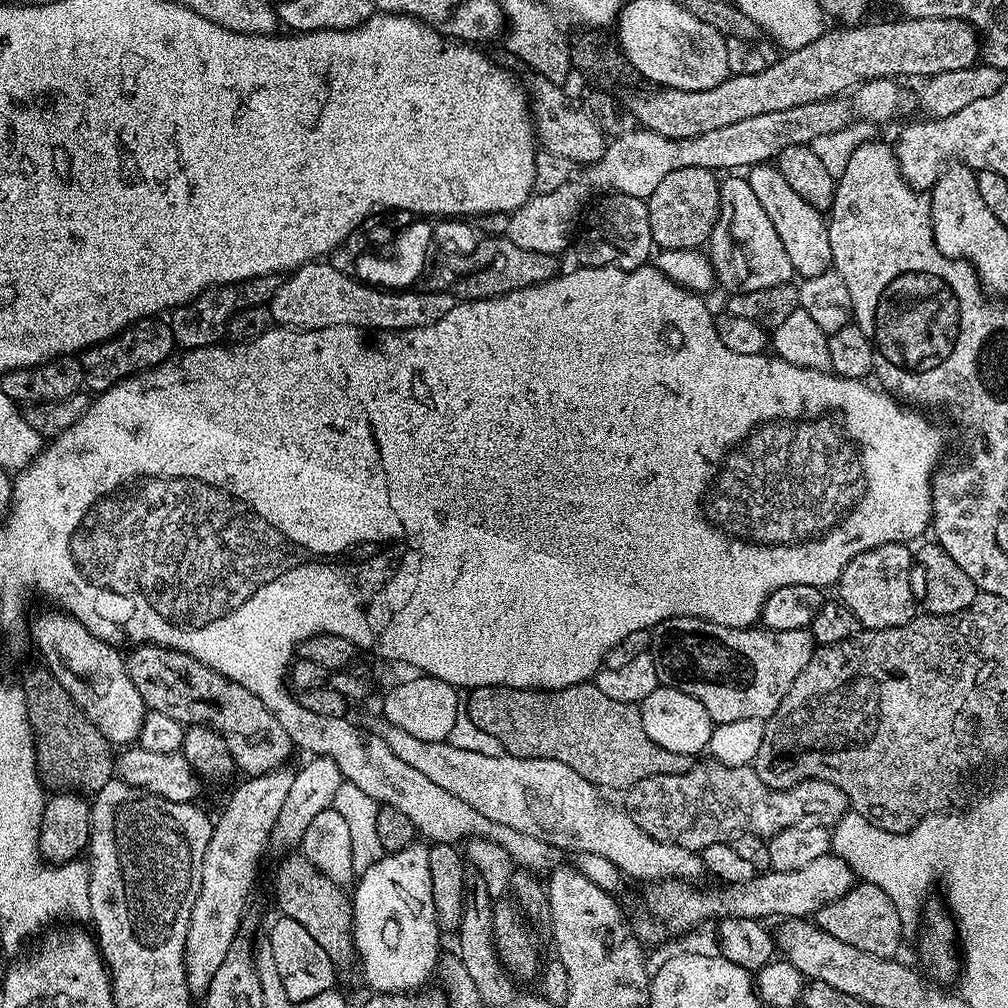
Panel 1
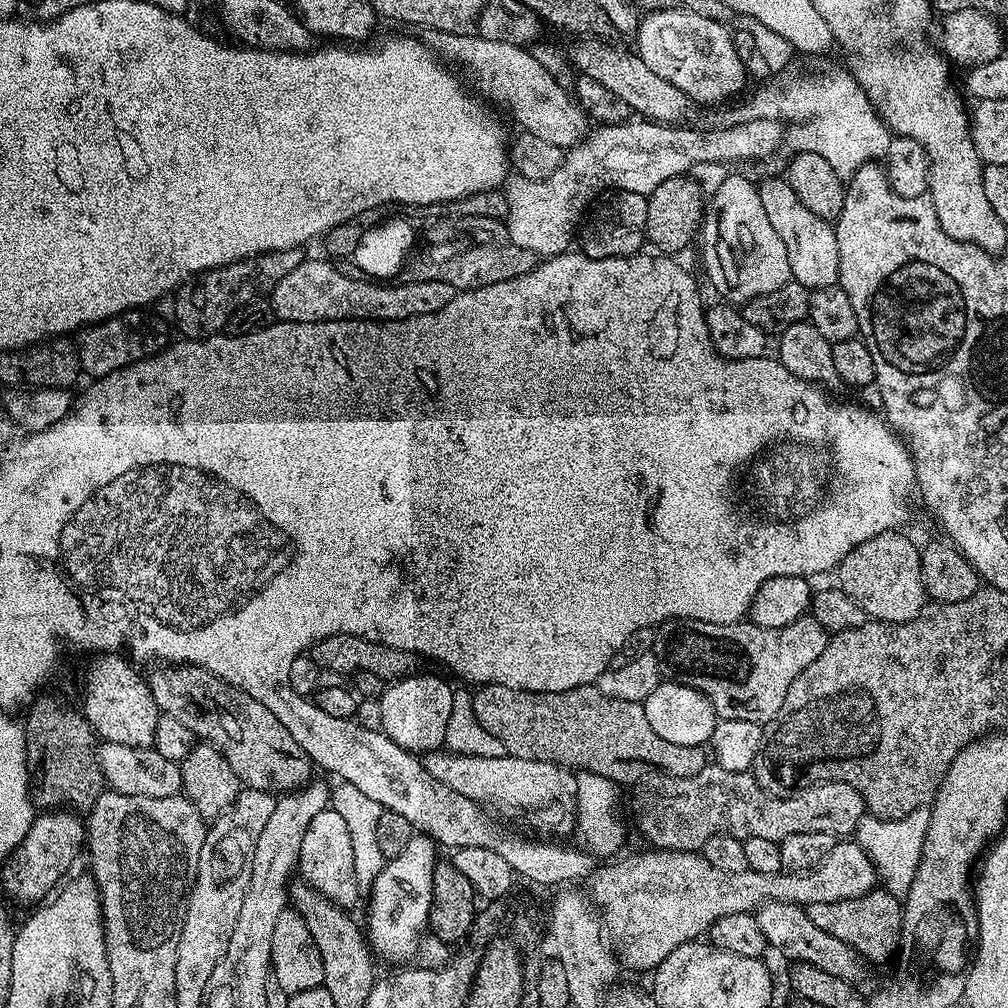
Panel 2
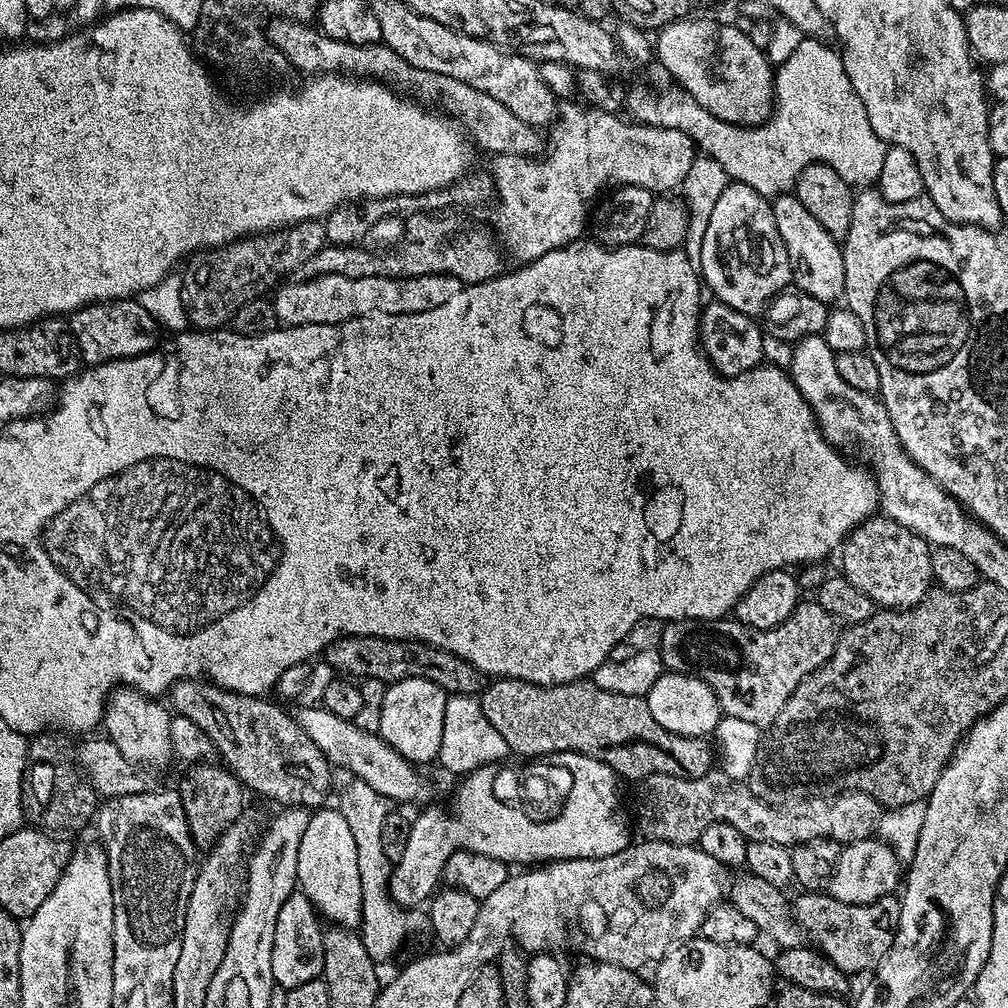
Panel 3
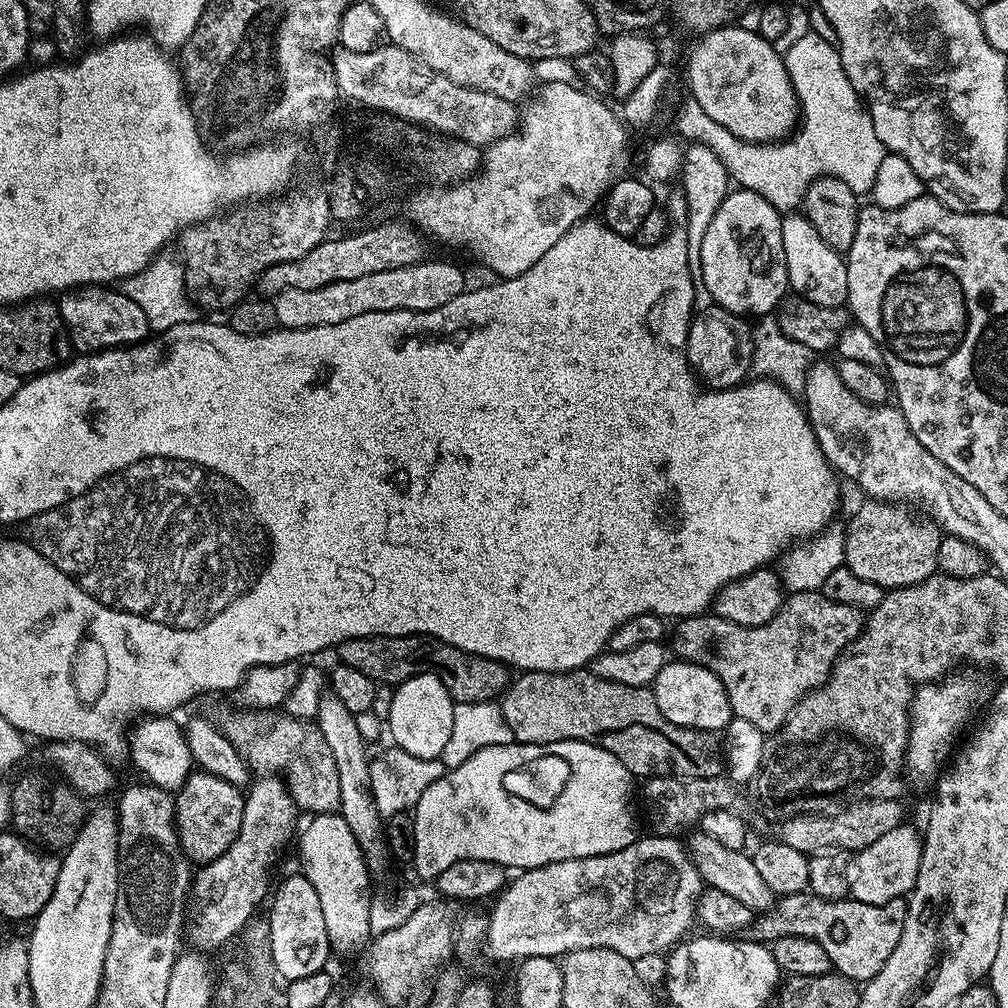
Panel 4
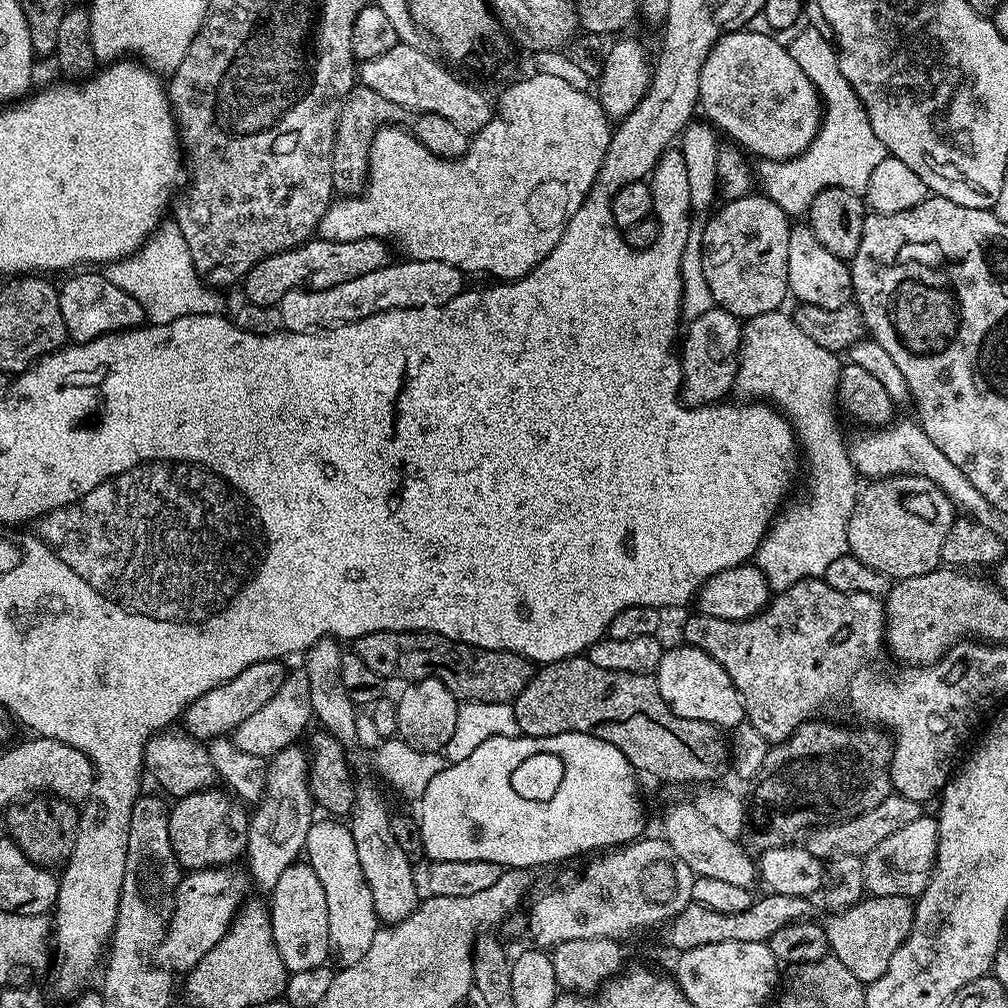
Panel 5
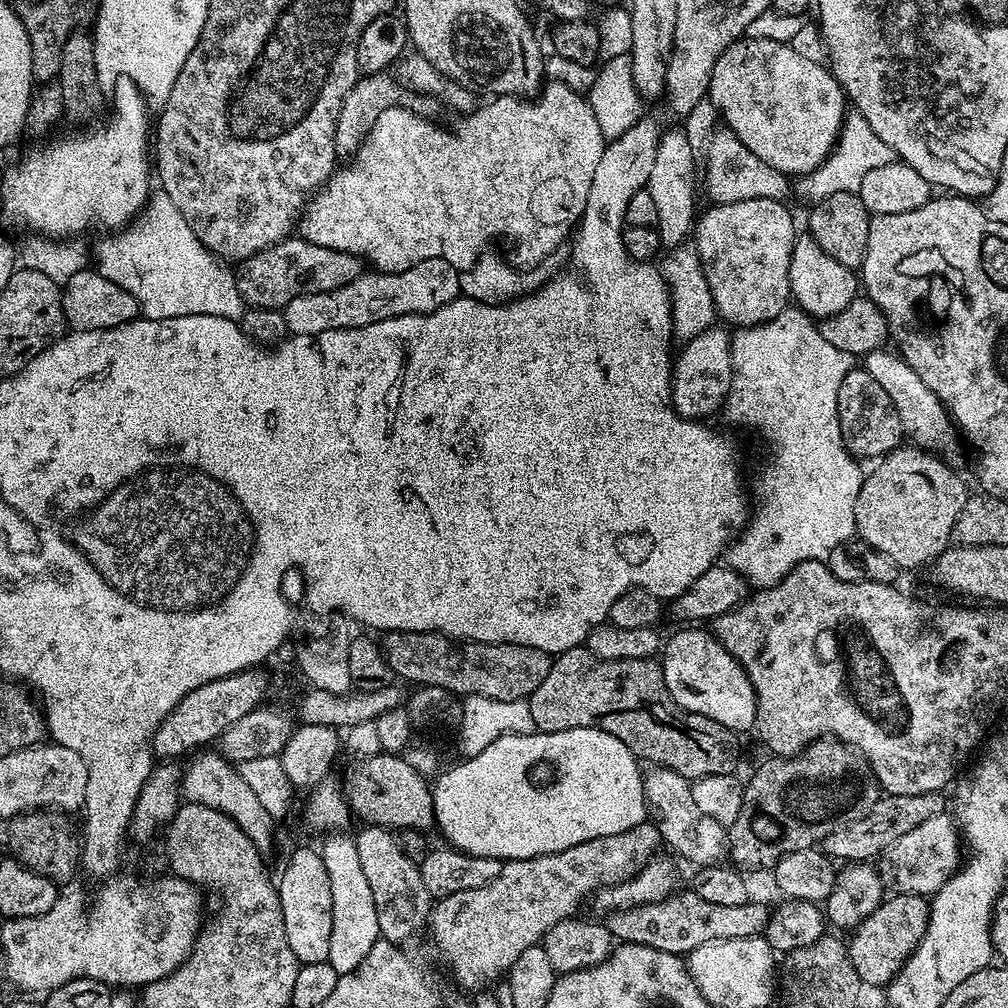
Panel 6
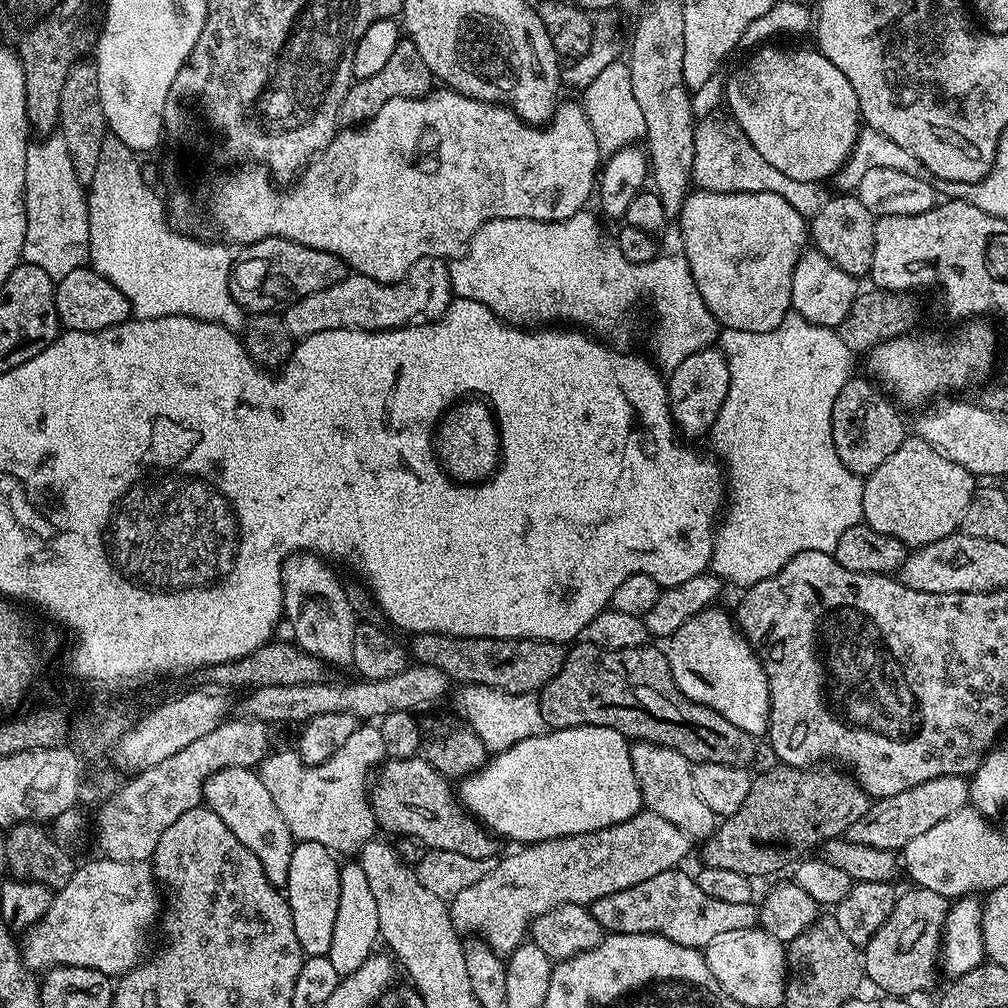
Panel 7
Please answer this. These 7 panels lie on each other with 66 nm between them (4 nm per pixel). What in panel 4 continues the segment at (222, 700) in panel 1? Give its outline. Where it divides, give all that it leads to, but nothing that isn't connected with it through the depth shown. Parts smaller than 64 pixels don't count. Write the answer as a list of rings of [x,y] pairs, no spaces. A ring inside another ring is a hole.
[[[235,710],[224,712],[215,717],[214,723],[218,731],[234,746],[234,750],[248,763],[249,769],[260,776],[279,774],[285,788],[294,798],[297,809],[301,813],[319,814],[322,812],[336,812],[340,806],[340,787],[338,786],[338,762],[326,746],[326,738],[322,738],[320,725],[311,719],[302,720],[289,716],[280,710]]]

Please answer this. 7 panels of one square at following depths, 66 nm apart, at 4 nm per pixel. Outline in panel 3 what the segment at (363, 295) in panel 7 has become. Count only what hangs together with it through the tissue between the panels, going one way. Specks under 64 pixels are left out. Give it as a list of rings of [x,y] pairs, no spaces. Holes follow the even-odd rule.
[[[342,274],[315,276],[309,280],[289,279],[275,289],[271,297],[279,323],[297,328],[307,324],[338,324],[370,314],[422,314],[422,310],[435,310],[460,293],[461,283],[450,274],[422,274],[414,278],[397,276],[371,276],[370,278],[342,278]]]

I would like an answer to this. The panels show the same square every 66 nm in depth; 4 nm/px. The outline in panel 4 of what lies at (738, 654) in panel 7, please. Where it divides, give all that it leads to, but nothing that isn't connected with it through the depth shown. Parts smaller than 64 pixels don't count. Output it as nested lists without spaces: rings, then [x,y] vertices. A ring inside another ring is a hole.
[[[669,659],[656,675],[651,689],[656,696],[658,710],[662,710],[662,714],[670,722],[674,722],[674,726],[719,733],[727,728],[734,718],[728,695],[720,679],[709,668],[691,664],[689,660]]]

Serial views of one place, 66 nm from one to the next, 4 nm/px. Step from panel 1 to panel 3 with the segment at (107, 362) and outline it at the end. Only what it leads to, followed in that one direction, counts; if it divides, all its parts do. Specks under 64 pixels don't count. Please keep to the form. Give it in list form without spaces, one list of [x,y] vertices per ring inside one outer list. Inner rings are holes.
[[[129,298],[127,300],[104,300],[101,304],[87,304],[77,312],[71,313],[67,317],[68,329],[72,331],[72,336],[76,340],[76,348],[80,351],[80,359],[85,365],[105,364],[111,360],[121,360],[130,358],[138,354],[146,354],[157,347],[156,332],[158,325],[154,318],[150,318],[146,306],[140,304],[139,299]]]

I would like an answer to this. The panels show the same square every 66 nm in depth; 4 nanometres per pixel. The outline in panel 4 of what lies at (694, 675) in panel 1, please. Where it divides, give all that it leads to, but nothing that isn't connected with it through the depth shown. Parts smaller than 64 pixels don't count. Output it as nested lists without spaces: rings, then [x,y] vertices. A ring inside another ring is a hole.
[[[794,592],[785,599],[783,606],[762,626],[747,628],[734,622],[726,622],[715,614],[686,616],[675,621],[676,637],[672,644],[676,647],[675,655],[682,660],[689,660],[703,668],[709,668],[722,682],[728,695],[735,718],[746,718],[746,722],[758,726],[765,734],[779,730],[791,714],[792,708],[808,692],[819,688],[828,681],[832,668],[840,659],[845,648],[857,640],[862,627],[861,609],[842,606],[830,602],[823,592]]]

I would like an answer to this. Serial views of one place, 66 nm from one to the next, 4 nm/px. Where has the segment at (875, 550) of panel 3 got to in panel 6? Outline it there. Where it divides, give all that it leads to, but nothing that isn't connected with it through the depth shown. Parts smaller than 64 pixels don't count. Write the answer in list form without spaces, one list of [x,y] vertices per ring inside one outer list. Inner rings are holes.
[[[901,446],[889,452],[872,473],[865,475],[854,506],[856,536],[869,548],[886,554],[900,570],[923,569],[943,554],[952,540],[954,522],[958,522],[958,514],[962,514],[970,495],[963,478],[947,468],[940,461],[943,459],[911,447]]]

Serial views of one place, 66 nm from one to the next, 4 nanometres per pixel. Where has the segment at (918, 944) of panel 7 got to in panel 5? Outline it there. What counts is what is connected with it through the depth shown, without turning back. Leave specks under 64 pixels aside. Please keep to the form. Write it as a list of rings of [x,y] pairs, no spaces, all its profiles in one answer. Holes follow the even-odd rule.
[[[868,896],[854,906],[837,911],[829,915],[832,917],[828,924],[823,925],[831,955],[836,956],[861,984],[873,984],[886,974],[894,950],[898,950],[910,934],[915,913],[913,901],[906,896]]]

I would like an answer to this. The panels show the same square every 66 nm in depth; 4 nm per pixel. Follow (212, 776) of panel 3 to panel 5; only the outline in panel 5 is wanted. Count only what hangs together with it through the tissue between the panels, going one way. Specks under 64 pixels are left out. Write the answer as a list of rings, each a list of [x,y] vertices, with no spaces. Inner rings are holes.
[[[212,791],[191,792],[189,796],[179,797],[173,803],[176,805],[171,805],[168,814],[170,842],[174,846],[174,854],[181,869],[219,868],[231,865],[239,856],[241,859],[245,855],[249,818],[245,805],[227,791]]]

